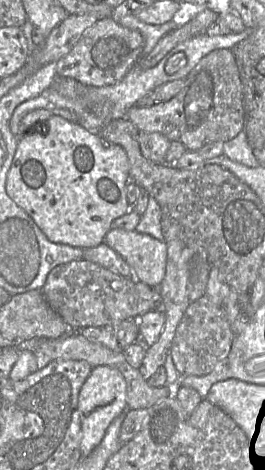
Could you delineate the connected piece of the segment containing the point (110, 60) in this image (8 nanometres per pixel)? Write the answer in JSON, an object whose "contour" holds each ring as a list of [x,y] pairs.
{"contour":[[[110,17],[101,18],[89,28],[73,49],[57,62],[58,78],[72,78],[84,85],[105,87],[121,82],[142,58],[143,36]]]}

